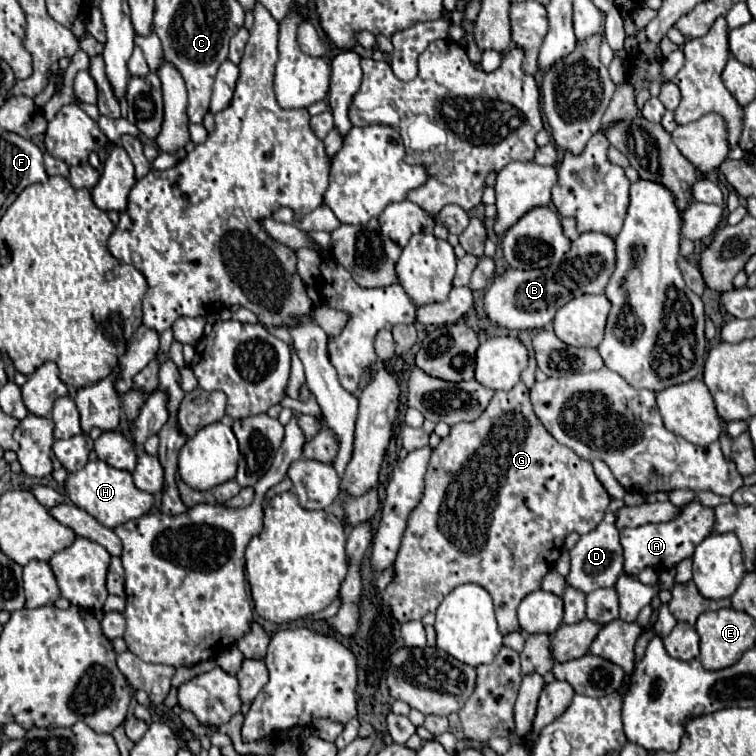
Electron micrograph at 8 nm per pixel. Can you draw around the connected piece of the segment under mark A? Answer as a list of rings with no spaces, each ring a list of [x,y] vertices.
[[[693,500],[693,502],[685,504],[681,514],[677,514],[669,522],[643,524],[637,528],[621,530],[621,544],[625,550],[625,572],[631,576],[637,576],[643,568],[655,568],[657,572],[663,572],[667,568],[677,566],[683,558],[693,556],[695,546],[711,534],[713,524],[715,524],[713,508],[705,508]]]

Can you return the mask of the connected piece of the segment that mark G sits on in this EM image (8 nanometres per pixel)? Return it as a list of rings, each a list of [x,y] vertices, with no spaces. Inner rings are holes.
[[[519,382],[515,388],[511,388],[509,392],[495,392],[495,396],[491,398],[487,410],[473,422],[459,422],[451,428],[449,436],[441,438],[439,446],[433,450],[431,454],[431,462],[429,462],[429,468],[427,468],[427,474],[425,474],[425,494],[419,502],[419,506],[411,512],[409,516],[409,524],[407,524],[407,530],[403,534],[403,540],[401,540],[401,548],[399,548],[399,554],[397,554],[397,560],[395,560],[395,580],[385,588],[385,594],[383,600],[389,604],[393,616],[403,624],[403,622],[409,622],[409,620],[421,620],[421,616],[425,616],[427,612],[435,612],[439,608],[439,604],[443,602],[443,598],[459,584],[479,584],[483,586],[493,602],[495,602],[495,612],[497,612],[497,624],[499,624],[499,632],[505,636],[505,634],[511,634],[511,632],[519,632],[521,626],[517,622],[517,606],[519,602],[541,588],[541,580],[543,576],[553,570],[557,558],[561,556],[561,546],[565,542],[565,536],[569,532],[579,532],[579,534],[587,534],[591,530],[595,530],[595,526],[599,526],[599,522],[603,520],[603,514],[609,506],[611,498],[609,494],[605,492],[605,488],[601,486],[601,482],[595,478],[593,474],[593,466],[591,462],[579,458],[573,450],[569,450],[567,446],[555,442],[555,438],[551,438],[551,434],[545,430],[545,426],[539,422],[539,418],[535,418],[535,412],[531,408],[531,400],[529,400],[529,390],[523,382]]]

